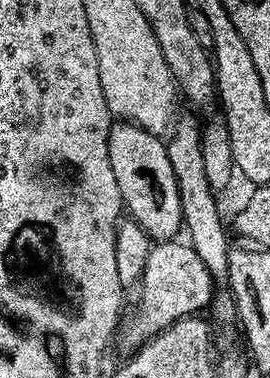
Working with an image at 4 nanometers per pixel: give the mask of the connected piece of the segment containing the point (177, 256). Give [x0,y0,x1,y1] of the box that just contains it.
[114,241,214,353]

